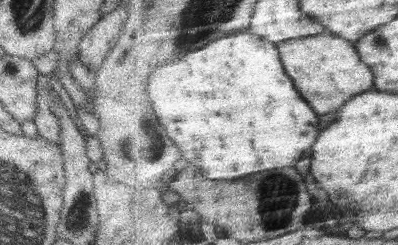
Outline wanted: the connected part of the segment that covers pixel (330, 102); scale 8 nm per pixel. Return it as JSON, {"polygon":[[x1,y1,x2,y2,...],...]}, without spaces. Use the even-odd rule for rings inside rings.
{"polygon":[[325,31,307,39,291,39,278,46,287,73,299,83,299,91,303,91,303,97,321,115,339,111,355,95,375,89,375,73,367,63,363,63,353,41]]}

